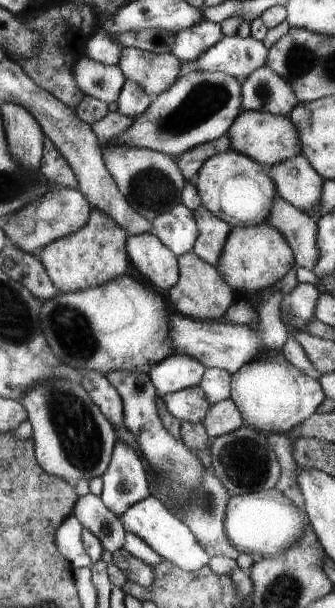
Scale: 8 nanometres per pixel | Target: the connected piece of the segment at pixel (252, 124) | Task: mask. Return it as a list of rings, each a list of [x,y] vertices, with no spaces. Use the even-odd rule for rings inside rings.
[[[242,110],[227,133],[232,150],[256,159],[256,162],[269,168],[298,156],[303,149],[299,129],[289,116],[278,116],[264,111]]]

